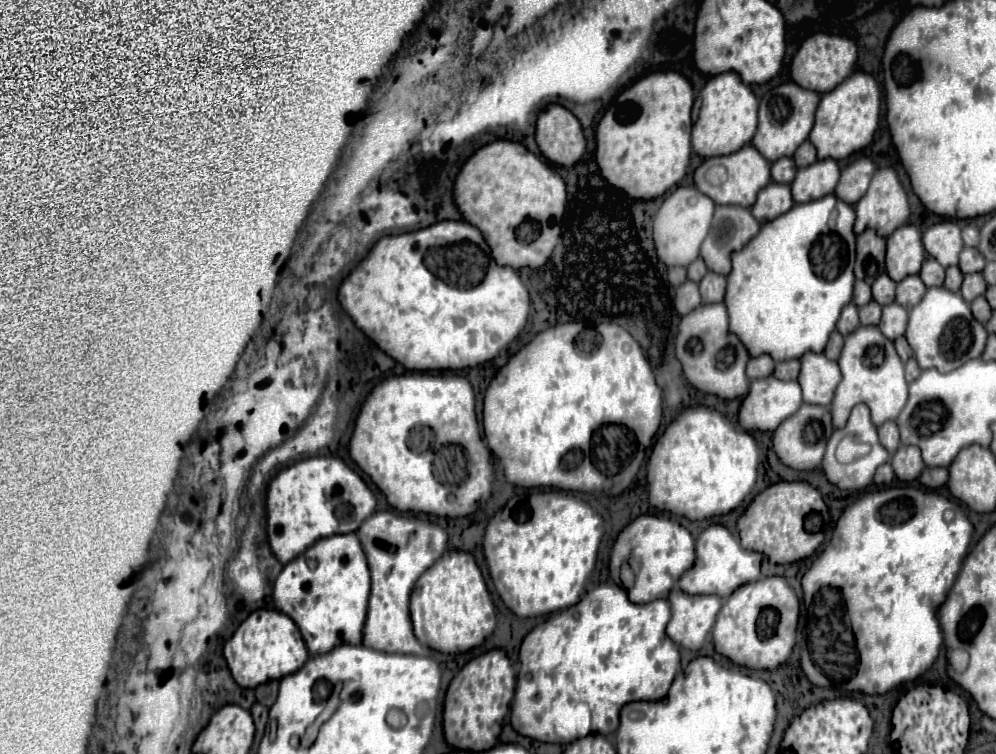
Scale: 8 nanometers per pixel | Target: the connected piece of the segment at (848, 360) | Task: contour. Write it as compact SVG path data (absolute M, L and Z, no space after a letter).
M860 326L852 336L846 336L846 344L838 358L838 366L842 370L842 380L836 388L832 400L832 422L836 428L844 428L850 410L864 402L872 412L872 422L876 426L886 420L896 420L908 400L908 384L904 378L904 364L894 350L892 340L888 340L878 326Z

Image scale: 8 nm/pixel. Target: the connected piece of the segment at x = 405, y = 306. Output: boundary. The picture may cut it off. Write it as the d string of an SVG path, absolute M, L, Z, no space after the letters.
M442 220L438 224L432 224L432 226L416 230L416 232L382 236L378 240L378 244L374 246L372 256L342 282L342 286L338 290L338 300L340 300L342 308L350 314L350 318L356 322L356 326L360 330L364 330L364 334L368 338L372 338L380 346L382 352L392 356L396 362L400 362L408 370L460 370L460 368L484 364L484 362L492 360L502 348L506 348L522 332L522 328L526 326L526 320L528 320L528 310L530 310L528 290L526 290L524 282L520 280L518 272L508 266L498 266L490 256L490 246L486 244L482 232L476 226L468 224L466 220Z

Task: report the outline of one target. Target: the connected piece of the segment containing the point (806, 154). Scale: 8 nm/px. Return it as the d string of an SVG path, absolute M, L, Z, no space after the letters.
M806 140L804 144L800 144L800 148L794 152L794 160L796 160L798 168L804 168L804 166L816 162L816 148L812 146L810 140Z

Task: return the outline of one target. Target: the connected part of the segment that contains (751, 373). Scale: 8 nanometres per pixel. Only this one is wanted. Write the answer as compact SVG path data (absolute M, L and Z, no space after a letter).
M758 356L758 358L750 358L748 362L748 368L746 368L746 374L750 380L756 380L756 378L766 378L774 372L774 360L770 356Z

